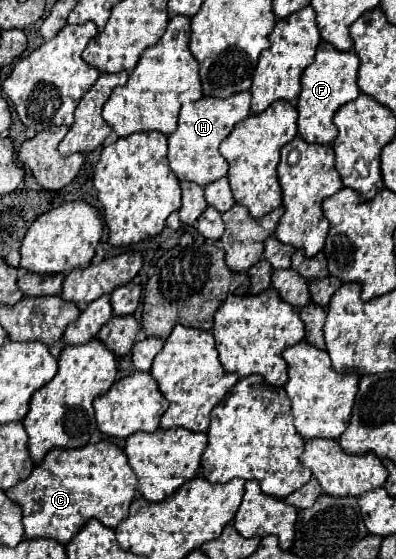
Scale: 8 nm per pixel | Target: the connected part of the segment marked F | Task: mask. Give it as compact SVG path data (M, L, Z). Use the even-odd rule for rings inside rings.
M327 41L319 43L313 63L303 71L301 95L297 99L299 135L307 143L325 143L327 145L337 137L337 127L333 125L333 115L341 105L357 99L357 95L359 95L357 69L359 69L359 57L353 51L337 51Z

